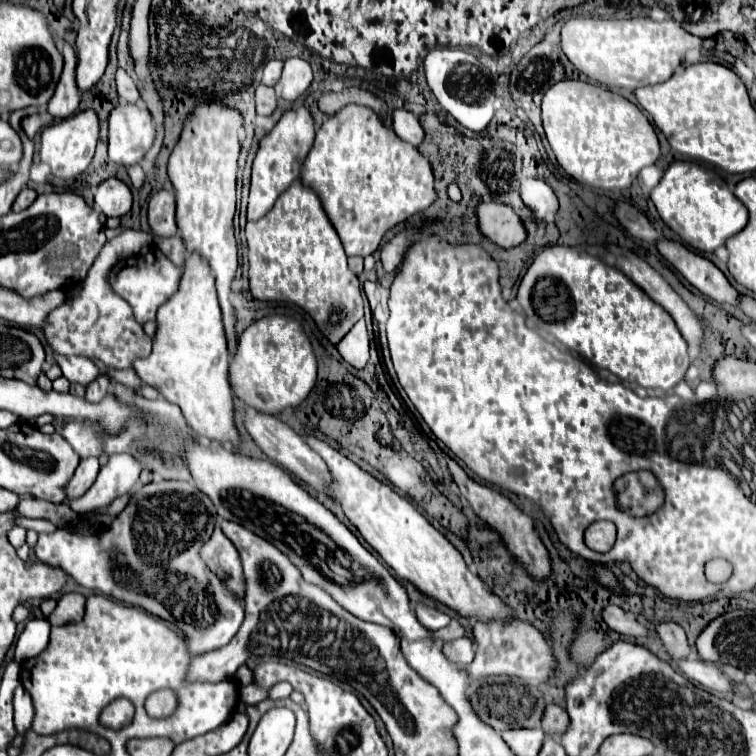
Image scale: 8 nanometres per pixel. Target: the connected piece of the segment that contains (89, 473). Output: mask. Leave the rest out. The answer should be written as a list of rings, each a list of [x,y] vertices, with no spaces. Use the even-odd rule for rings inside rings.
[[[84,457],[84,459],[80,459],[80,465],[78,465],[72,481],[68,483],[68,499],[84,495],[86,489],[96,481],[98,469],[100,469],[98,457]]]

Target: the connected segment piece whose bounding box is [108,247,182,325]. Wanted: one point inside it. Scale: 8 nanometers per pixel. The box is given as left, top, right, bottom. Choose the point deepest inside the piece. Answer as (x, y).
(146, 281)

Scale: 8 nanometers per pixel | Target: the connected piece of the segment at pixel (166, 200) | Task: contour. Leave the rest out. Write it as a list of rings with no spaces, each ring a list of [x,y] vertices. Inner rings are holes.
[[[162,189],[158,191],[148,205],[148,223],[154,235],[158,237],[174,237],[176,221],[174,221],[174,191]]]

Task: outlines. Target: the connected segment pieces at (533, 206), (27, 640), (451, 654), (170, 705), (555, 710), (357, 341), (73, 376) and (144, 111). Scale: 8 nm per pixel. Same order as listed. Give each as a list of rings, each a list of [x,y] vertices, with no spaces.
[[[526,179],[520,183],[520,195],[534,217],[544,219],[558,211],[558,199],[552,187],[542,179]]]
[[[30,619],[16,641],[14,660],[22,663],[42,653],[49,643],[50,627],[48,619]]]
[[[464,637],[464,639],[452,639],[452,641],[444,643],[442,649],[444,649],[444,655],[450,661],[460,661],[460,665],[472,663],[472,659],[476,655],[476,645],[468,637]]]
[[[156,691],[146,699],[146,709],[150,717],[168,717],[176,709],[176,697],[172,691]]]
[[[548,703],[544,707],[542,717],[542,729],[546,731],[546,735],[562,735],[566,727],[568,727],[568,713],[560,705]]]
[[[360,319],[346,337],[338,343],[338,351],[346,363],[350,363],[356,369],[362,369],[368,363],[370,357],[370,339],[366,331],[364,319]]]
[[[56,353],[56,363],[60,365],[64,377],[70,383],[80,383],[80,385],[88,385],[88,381],[94,381],[100,375],[100,369],[86,357],[80,355],[58,355]]]
[[[118,105],[110,113],[108,157],[116,165],[132,167],[144,159],[156,139],[156,125],[148,107]]]

